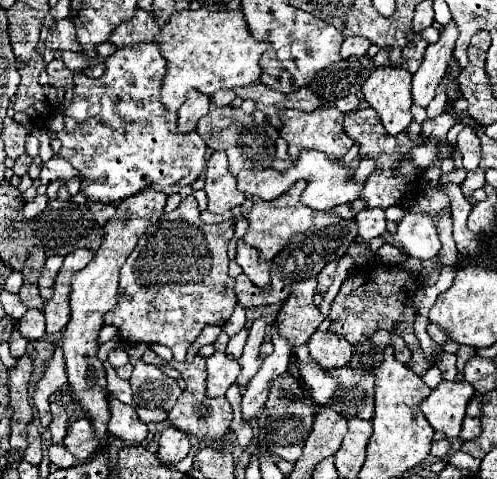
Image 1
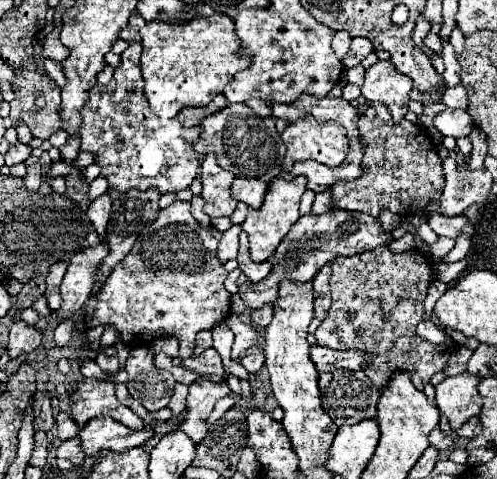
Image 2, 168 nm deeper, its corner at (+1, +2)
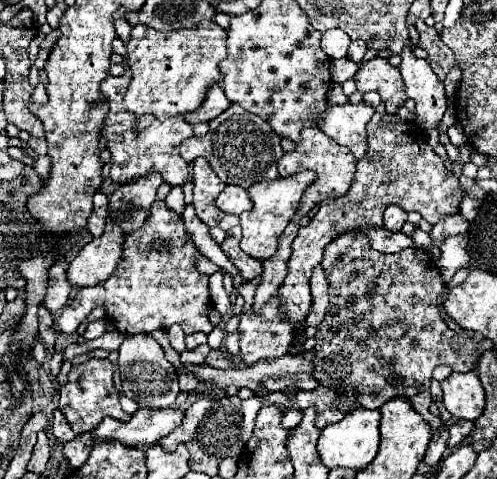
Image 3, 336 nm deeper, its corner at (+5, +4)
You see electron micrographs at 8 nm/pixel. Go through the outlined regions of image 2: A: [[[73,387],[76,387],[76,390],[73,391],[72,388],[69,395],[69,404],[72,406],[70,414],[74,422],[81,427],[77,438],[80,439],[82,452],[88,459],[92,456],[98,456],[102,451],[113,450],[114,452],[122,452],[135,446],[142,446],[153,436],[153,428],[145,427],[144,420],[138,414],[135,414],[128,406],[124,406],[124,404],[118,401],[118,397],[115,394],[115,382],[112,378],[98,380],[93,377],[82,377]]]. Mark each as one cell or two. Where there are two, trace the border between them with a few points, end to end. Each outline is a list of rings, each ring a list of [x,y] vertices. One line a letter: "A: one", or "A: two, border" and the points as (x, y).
A: two, border (81, 427), (92, 417), (97, 416), (109, 416), (124, 426), (135, 430), (144, 427)

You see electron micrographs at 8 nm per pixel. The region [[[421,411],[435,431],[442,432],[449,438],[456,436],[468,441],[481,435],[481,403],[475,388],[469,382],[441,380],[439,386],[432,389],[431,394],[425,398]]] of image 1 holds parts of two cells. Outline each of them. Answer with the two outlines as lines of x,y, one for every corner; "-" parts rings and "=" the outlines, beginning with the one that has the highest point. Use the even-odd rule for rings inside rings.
441,380
425,398
421,411
435,431
449,438
459,437
467,407
476,396
476,390
469,382
=
476,396
467,407
459,437
463,441
474,440
481,432
481,403
479,396

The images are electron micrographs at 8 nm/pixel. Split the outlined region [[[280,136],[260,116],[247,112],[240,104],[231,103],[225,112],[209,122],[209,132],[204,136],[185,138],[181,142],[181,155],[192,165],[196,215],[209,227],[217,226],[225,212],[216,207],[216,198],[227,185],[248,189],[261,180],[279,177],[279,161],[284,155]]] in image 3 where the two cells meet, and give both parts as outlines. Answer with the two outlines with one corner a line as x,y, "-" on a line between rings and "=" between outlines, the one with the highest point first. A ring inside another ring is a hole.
231,103
225,112
210,120
207,134
185,138
180,151
182,158
189,164
198,157
204,157
224,184
248,189
261,180
279,177
279,161
285,153
280,139
260,116
247,112
240,104
=
198,157
191,165
193,178
191,182
194,184
192,205
196,215
204,225
217,226
225,212
216,207
216,198
227,185
220,180
204,157

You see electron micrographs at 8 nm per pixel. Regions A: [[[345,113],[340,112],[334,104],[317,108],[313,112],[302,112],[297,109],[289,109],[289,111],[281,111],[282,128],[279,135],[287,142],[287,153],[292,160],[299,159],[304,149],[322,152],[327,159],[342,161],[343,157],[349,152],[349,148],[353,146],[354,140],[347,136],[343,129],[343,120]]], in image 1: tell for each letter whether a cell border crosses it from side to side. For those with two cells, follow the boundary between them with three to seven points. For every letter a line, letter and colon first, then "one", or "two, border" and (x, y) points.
A: one

